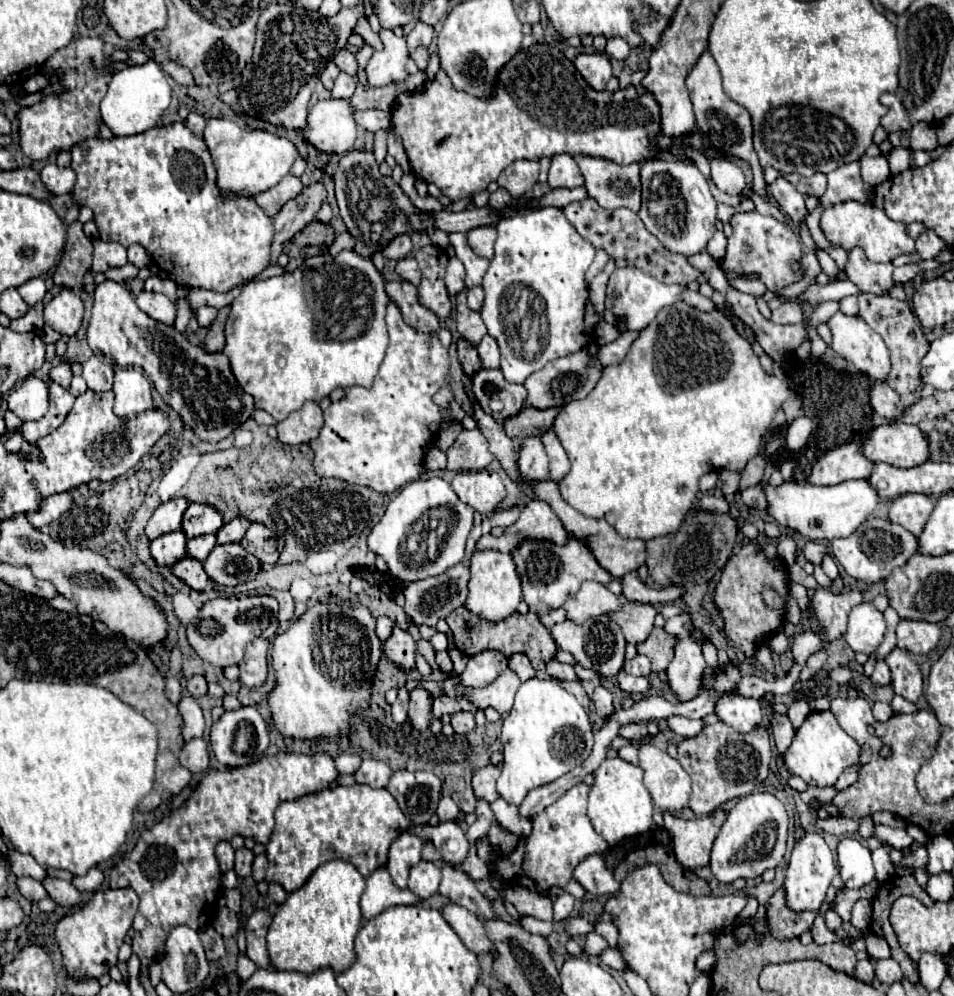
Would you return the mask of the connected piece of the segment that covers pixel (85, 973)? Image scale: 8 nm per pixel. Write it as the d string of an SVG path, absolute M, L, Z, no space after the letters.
M124 887L96 891L86 905L78 907L72 915L66 915L56 925L56 941L64 955L66 971L78 979L98 979L100 975L108 973L108 969L114 967L118 961L118 949L124 943L128 929L132 927L136 911L138 895L130 887Z

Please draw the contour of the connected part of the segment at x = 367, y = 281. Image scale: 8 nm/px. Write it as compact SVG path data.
M342 251L336 257L330 253L306 257L294 273L244 285L242 293L232 301L226 323L224 355L228 355L240 387L254 397L256 407L270 413L276 421L282 421L292 411L300 409L304 401L320 403L338 387L372 385L388 347L384 323L388 301L384 277L370 259L364 259L354 251Z

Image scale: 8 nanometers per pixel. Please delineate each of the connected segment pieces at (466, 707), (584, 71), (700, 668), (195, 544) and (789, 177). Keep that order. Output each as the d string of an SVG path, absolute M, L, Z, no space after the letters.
M442 695L433 699L432 713L434 717L440 717L440 715L454 715L458 711L472 711L476 713L478 709L472 707L472 702L465 697L450 698L446 695Z
M582 53L576 57L574 65L592 89L596 89L596 91L606 89L606 83L612 77L612 67L610 67L608 55L604 55L604 53L586 55L586 53Z
M688 613L676 615L666 621L664 629L678 637L676 655L666 669L670 693L678 701L690 701L702 691L702 677L706 673L706 661L702 647L692 639L692 621Z
M200 535L196 539L188 539L186 555L204 563L204 559L208 557L208 553L212 551L214 545L216 545L216 537L214 535Z
M782 173L782 177L786 181L790 181L802 195L820 197L826 189L826 175L824 173L816 173L812 177L802 177L802 175L796 175L796 173Z

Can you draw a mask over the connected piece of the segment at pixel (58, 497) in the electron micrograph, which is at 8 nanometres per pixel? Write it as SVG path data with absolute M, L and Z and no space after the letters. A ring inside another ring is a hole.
M68 491L66 493L56 493L56 495L50 495L50 497L42 499L40 509L32 511L32 513L26 513L26 519L32 527L38 529L42 525L48 525L48 523L56 521L70 507L72 507L72 495Z

